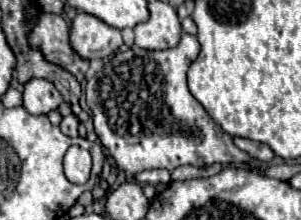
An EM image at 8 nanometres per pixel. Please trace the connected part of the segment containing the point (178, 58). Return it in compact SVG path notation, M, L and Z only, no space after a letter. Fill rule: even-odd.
M187 33L173 49L147 51L131 47L107 59L103 71L87 81L85 95L95 121L95 133L127 177L145 169L173 171L181 165L251 163L251 157L235 147L231 135L209 117L187 89L187 71L193 59L197 59L199 49L199 41Z

